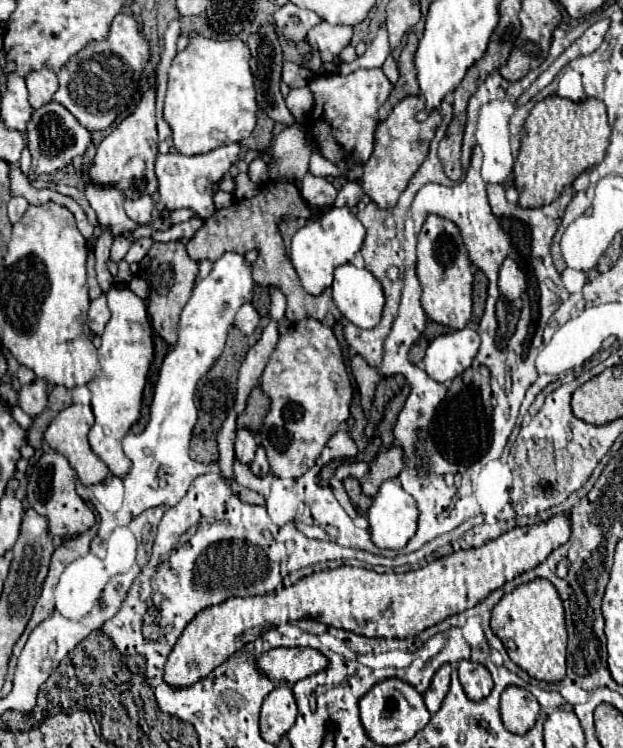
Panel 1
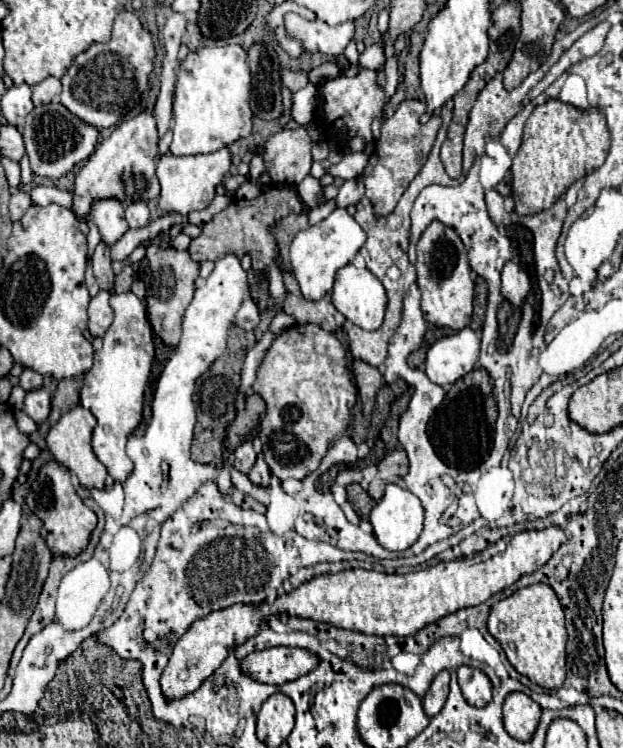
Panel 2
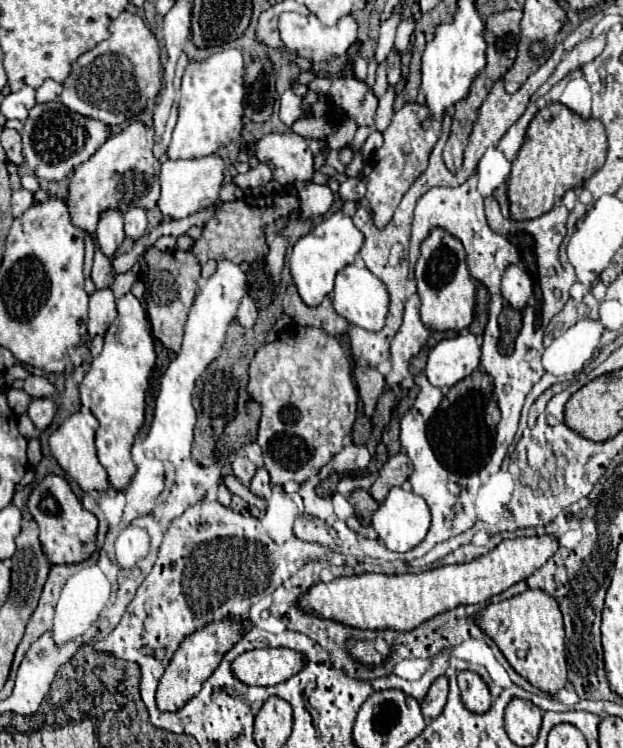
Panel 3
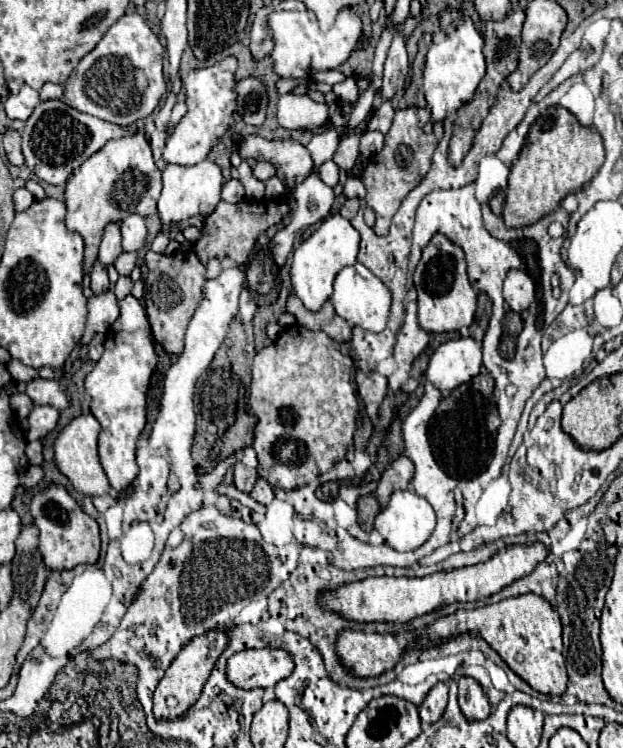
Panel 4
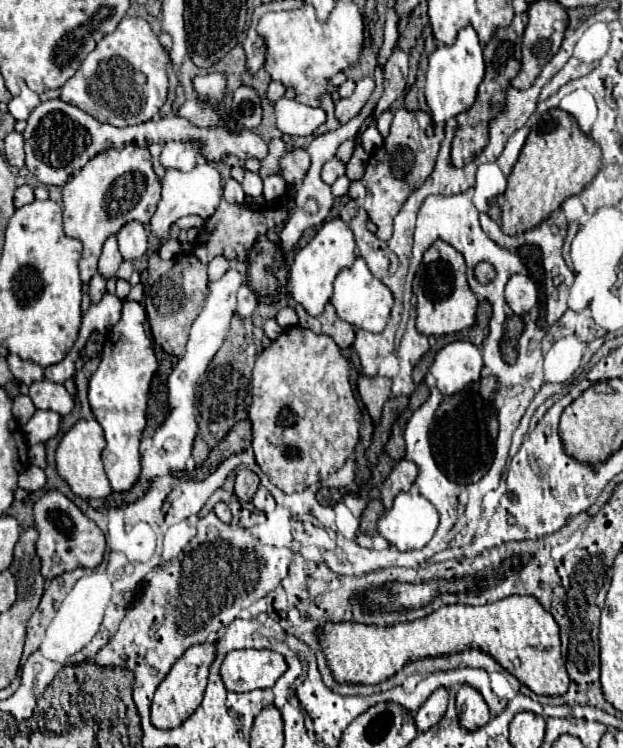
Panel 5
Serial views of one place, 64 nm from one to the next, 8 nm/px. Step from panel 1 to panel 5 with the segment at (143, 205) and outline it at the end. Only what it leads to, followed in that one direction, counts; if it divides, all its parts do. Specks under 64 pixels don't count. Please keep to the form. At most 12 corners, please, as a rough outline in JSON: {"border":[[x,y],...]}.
{"border":[[128,222],[118,234],[124,260],[146,254],[148,232],[140,222]]}

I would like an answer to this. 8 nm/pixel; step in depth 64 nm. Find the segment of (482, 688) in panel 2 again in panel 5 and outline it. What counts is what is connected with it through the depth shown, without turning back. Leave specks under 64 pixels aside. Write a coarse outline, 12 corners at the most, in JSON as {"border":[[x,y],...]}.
{"border":[[460,686],[456,712],[464,730],[490,722],[484,698],[470,686]]}

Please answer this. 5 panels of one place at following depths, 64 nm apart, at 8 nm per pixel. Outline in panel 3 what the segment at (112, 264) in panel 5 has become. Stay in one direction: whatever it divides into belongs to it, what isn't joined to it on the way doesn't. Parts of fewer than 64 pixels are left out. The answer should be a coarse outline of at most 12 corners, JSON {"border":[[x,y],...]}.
{"border":[[116,210],[100,216],[98,248],[112,258],[124,242],[124,218]]}

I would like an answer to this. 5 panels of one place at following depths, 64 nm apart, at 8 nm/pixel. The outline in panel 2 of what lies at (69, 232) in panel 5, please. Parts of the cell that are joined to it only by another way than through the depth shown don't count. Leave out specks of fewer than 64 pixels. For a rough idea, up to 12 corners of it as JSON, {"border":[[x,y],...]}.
{"border":[[152,112],[122,122],[74,178],[72,212],[96,200],[150,202],[158,132]]}

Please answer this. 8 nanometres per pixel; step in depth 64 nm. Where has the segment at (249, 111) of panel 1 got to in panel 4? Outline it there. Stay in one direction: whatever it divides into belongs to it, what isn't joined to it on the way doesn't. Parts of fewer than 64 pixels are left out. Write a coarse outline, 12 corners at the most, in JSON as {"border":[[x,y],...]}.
{"border":[[236,58],[186,78],[188,114],[164,162],[194,166],[220,142],[236,110]]}

